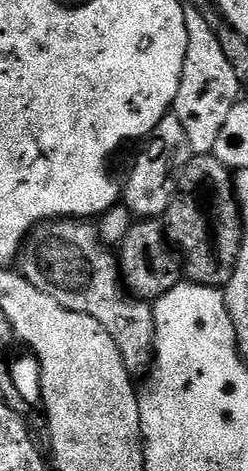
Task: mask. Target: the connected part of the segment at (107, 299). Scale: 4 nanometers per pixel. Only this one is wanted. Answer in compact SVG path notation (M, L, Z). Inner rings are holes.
M48 219L46 223L32 227L30 235L23 240L17 267L34 287L41 289L41 293L49 293L49 297L65 305L65 309L73 313L85 313L100 323L105 333L113 337L128 371L138 373L148 370L155 350L155 312L150 302L135 298L123 286L116 252L99 234L94 222L85 219Z

